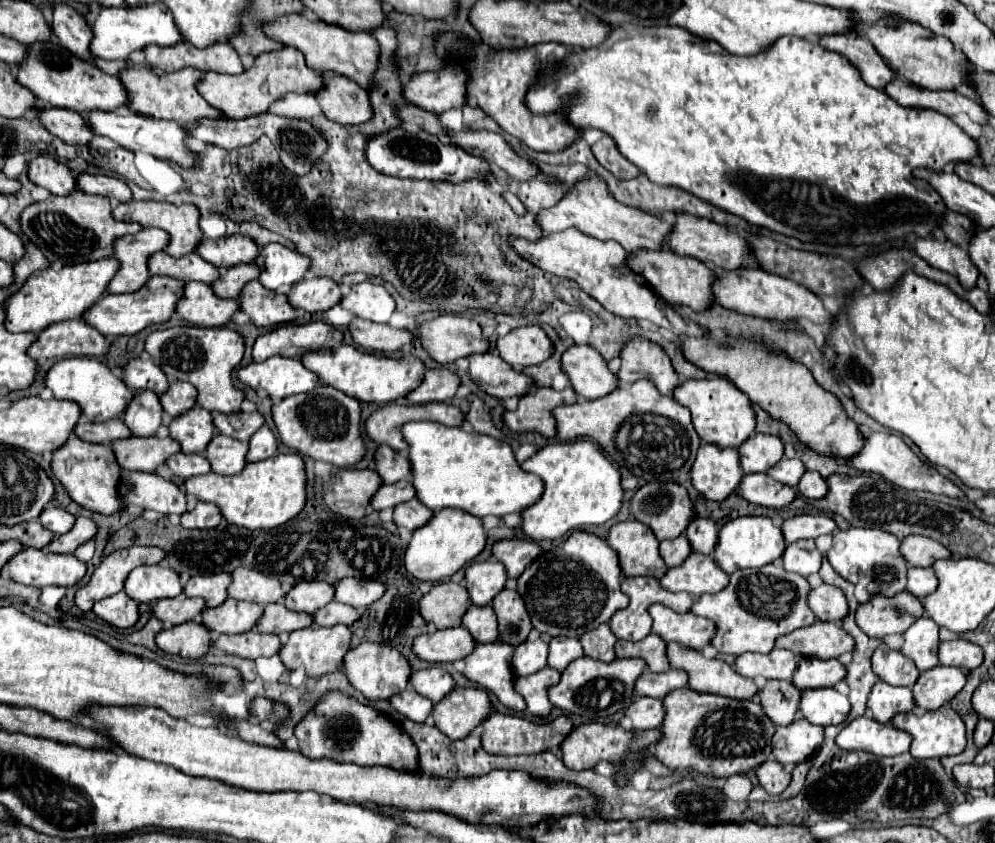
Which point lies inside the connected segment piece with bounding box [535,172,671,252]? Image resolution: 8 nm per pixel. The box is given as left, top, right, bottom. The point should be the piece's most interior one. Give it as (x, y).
(588, 205)

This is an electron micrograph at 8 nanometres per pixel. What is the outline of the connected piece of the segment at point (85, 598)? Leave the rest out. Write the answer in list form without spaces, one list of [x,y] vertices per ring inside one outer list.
[[[131,546],[109,554],[91,576],[91,582],[75,594],[75,604],[83,612],[89,612],[95,602],[121,592],[133,568],[159,564],[165,558],[167,558],[167,552],[153,546]]]

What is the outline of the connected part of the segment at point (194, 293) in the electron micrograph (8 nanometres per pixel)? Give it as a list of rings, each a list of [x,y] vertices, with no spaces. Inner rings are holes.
[[[187,282],[177,312],[195,326],[225,326],[241,308],[241,300],[223,300],[215,296],[209,284]]]

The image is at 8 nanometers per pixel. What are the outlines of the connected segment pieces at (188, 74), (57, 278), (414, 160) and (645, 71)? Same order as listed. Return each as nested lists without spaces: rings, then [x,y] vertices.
[[[131,60],[125,62],[125,68],[119,70],[119,80],[123,82],[123,88],[127,92],[127,108],[135,114],[145,114],[153,118],[173,120],[181,126],[199,120],[199,118],[219,118],[221,112],[217,112],[203,96],[199,96],[195,84],[203,78],[203,72],[195,68],[181,68],[177,72],[159,72],[155,68],[149,68],[147,64],[135,64]]]
[[[107,258],[87,264],[65,266],[61,270],[47,268],[35,272],[27,280],[27,284],[17,294],[13,294],[11,300],[7,300],[5,328],[9,332],[41,332],[51,324],[81,318],[107,292],[107,286],[111,278],[117,274],[117,270],[119,270],[119,260]]]
[[[393,128],[389,132],[369,136],[365,140],[363,154],[367,162],[381,174],[397,176],[397,178],[417,178],[417,180],[469,180],[469,178],[481,178],[483,172],[487,172],[489,164],[479,160],[477,156],[471,156],[469,152],[463,152],[463,148],[455,144],[445,144],[437,140],[437,136],[427,134],[423,130],[419,132],[405,132],[401,128]]]
[[[653,26],[633,32],[627,32],[623,28],[613,28],[607,40],[601,42],[599,46],[575,48],[555,68],[545,70],[541,78],[533,86],[529,86],[525,94],[525,104],[533,114],[559,112],[575,126],[597,128],[609,134],[615,140],[619,152],[629,162],[633,162],[641,172],[645,172],[647,178],[655,184],[675,184],[685,192],[691,192],[693,196],[701,196],[701,200],[709,200],[717,208],[743,216],[747,222],[755,226],[765,226],[773,232],[793,236],[803,242],[879,246],[895,238],[905,238],[907,234],[917,234],[927,238],[933,232],[939,232],[941,216],[947,212],[947,208],[941,196],[925,180],[913,176],[913,170],[931,166],[931,170],[941,172],[945,164],[973,162],[979,158],[975,152],[975,140],[967,136],[957,124],[953,124],[951,118],[933,110],[909,108],[897,104],[883,90],[875,90],[869,84],[863,84],[859,72],[855,72],[855,68],[851,68],[851,64],[847,64],[843,56],[827,52],[825,48],[819,48],[819,44],[797,36],[781,36],[777,42],[773,42],[769,48],[765,48],[755,56],[735,56],[729,54],[715,40],[703,40],[699,36],[691,36],[691,32],[679,26]]]

